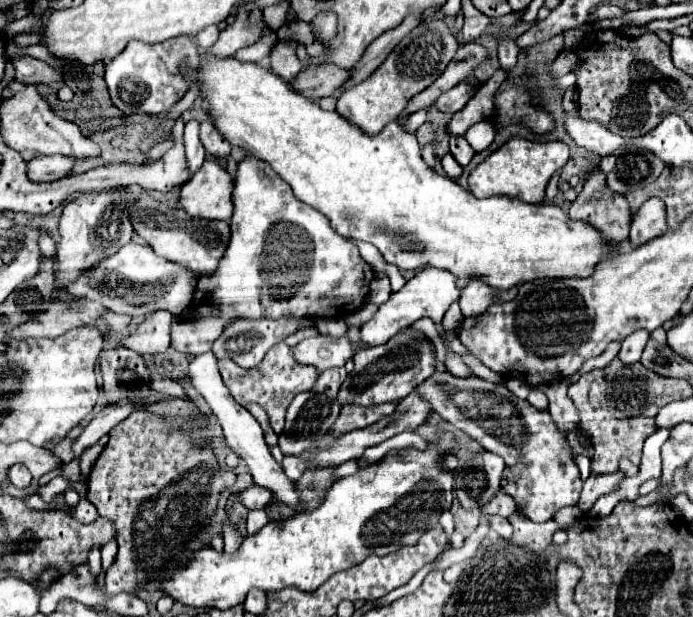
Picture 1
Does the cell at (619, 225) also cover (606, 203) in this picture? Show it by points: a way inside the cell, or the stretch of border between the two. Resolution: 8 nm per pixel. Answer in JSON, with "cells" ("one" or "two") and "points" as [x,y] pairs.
{"cells":"one","points":[[616,213]]}

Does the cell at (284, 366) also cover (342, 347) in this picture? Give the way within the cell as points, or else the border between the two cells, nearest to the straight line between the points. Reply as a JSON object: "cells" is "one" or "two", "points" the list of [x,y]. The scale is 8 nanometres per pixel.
{"cells":"two","points":[[292,349],[294,361],[297,361],[298,363],[301,363],[305,366],[314,366],[314,369],[317,369],[319,373]]}

